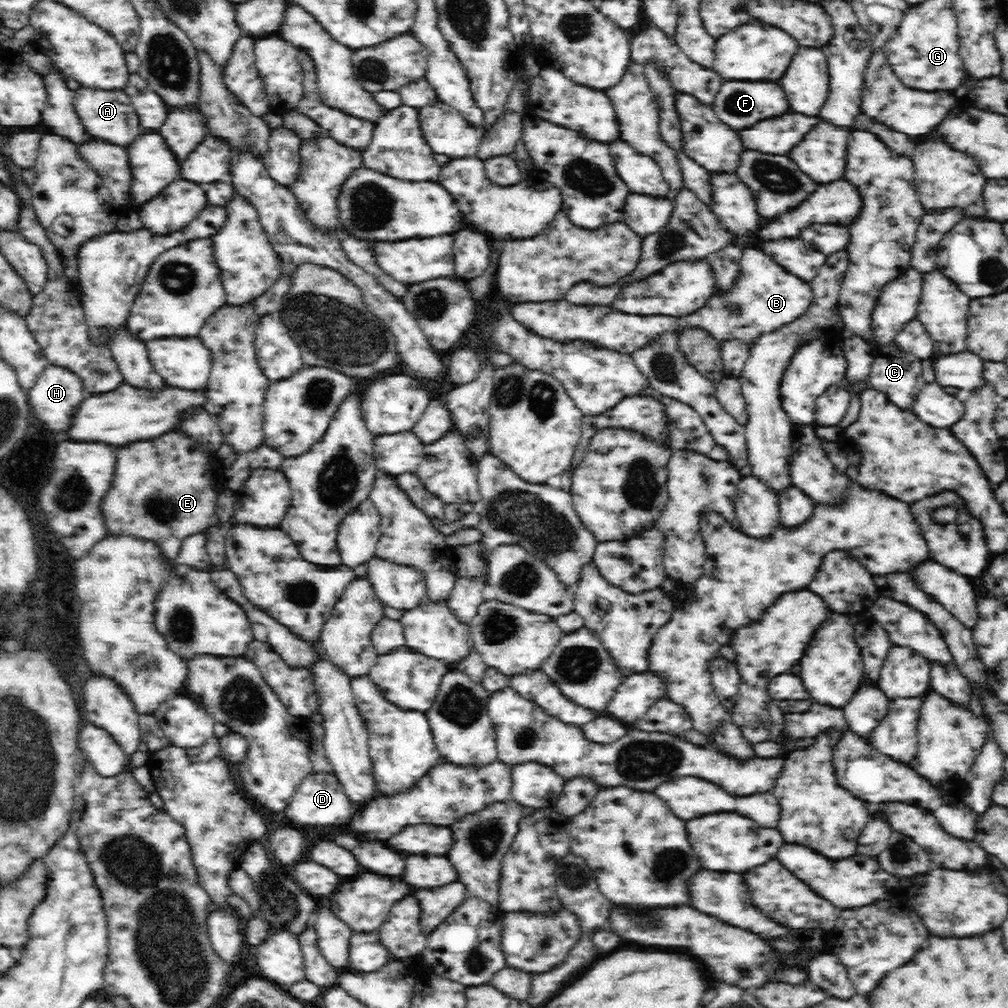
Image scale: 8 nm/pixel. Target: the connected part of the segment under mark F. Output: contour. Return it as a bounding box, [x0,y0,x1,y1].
[712,82,790,131]

